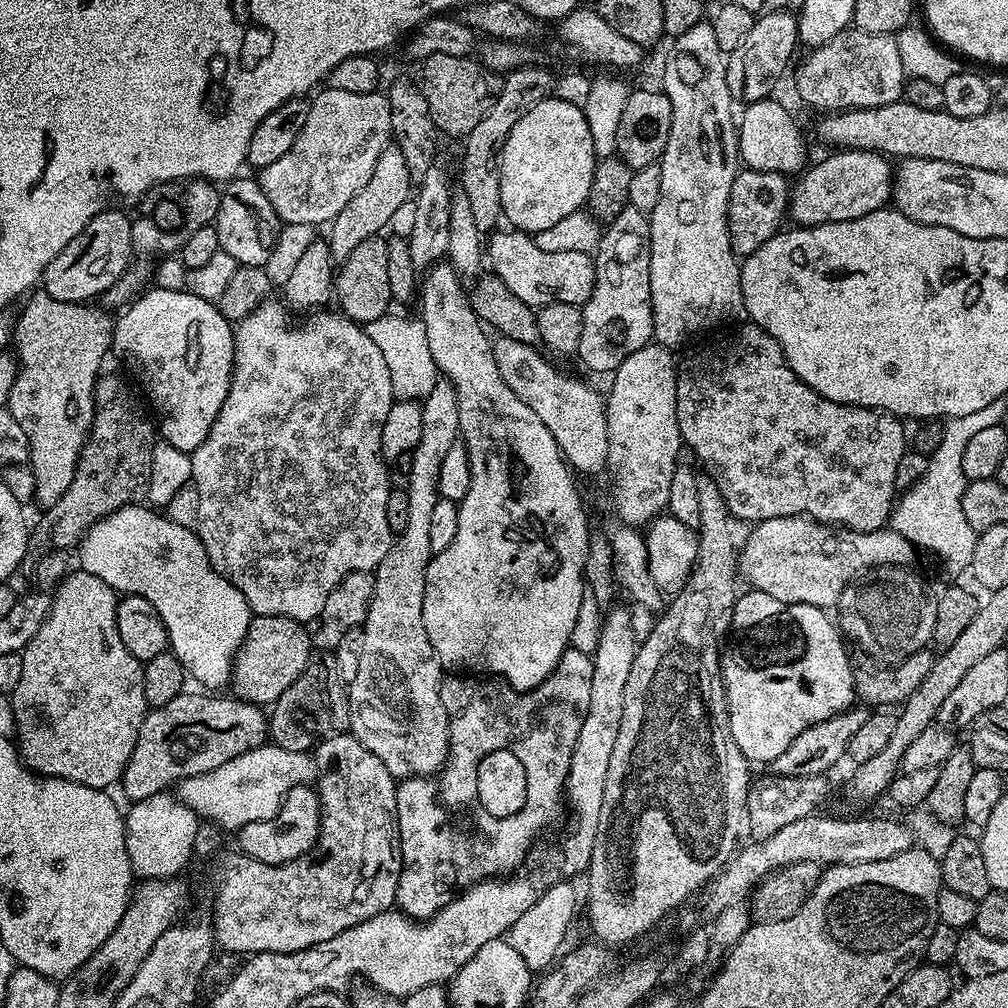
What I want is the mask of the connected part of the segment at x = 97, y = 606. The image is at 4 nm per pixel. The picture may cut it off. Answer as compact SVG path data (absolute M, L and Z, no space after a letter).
M83 570L69 571L64 580L60 583L52 596L52 605L48 611L48 616L44 619L44 625L34 634L34 638L24 647L22 653L22 678L18 678L18 686L11 689L10 699L12 701L12 713L16 719L15 735L18 739L18 755L25 767L38 776L57 776L63 780L69 780L82 786L90 786L101 790L111 789L111 784L121 779L130 762L130 754L134 754L134 746L138 742L138 734L142 730L144 717L148 715L150 709L146 702L144 693L144 664L130 650L126 650L126 645L122 642L122 637L118 634L118 618L116 617L116 601L118 593L102 578L94 578L94 574Z

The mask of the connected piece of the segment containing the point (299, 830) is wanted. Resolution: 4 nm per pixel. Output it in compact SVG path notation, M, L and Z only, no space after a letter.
M299 784L286 794L278 814L272 820L259 820L253 824L243 824L238 829L239 851L249 860L267 864L285 864L299 860L311 853L320 837L320 798L315 787Z

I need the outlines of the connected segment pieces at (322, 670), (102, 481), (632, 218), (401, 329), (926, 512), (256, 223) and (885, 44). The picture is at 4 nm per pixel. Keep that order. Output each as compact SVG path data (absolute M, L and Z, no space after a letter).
M309 662L306 670L270 708L270 740L291 752L315 749L327 736L343 733L348 728L348 690L331 663Z
M101 371L100 377L96 379L94 390L96 413L92 419L92 429L88 431L88 440L82 446L78 466L74 470L74 482L70 482L70 490L66 490L66 494L62 494L62 498L58 498L54 506L43 509L44 517L37 524L31 525L28 533L29 561L41 560L46 554L57 550L75 549L90 525L98 523L101 518L110 515L114 510L125 508L128 504L139 504L147 497L150 462L154 446L158 443L158 428L145 401L139 395L136 397L132 393L131 386L118 373L108 371Z
M631 206L603 229L595 253L596 285L582 306L582 338L575 355L592 372L615 373L616 367L634 350L642 350L653 339L652 291L650 290L650 220Z
M389 314L363 325L364 332L374 338L386 358L392 394L396 400L423 401L430 394L430 390L434 390L438 379L438 369L430 354L430 342L426 338L423 319L415 319L407 320L404 316Z
M994 403L982 406L982 410L974 410L974 414L951 417L944 424L944 440L938 450L931 453L926 474L895 501L890 517L891 531L902 534L917 549L937 552L944 559L945 570L952 576L971 569L978 535L962 512L962 498L969 484L962 470L962 454L978 430L1001 423L1000 407L999 403Z
M233 178L223 185L214 227L221 252L230 254L237 265L263 268L278 242L282 221L274 206L270 206L270 198L266 198L259 179L240 179Z
M859 30L839 32L833 40L811 49L809 56L797 63L796 92L812 108L832 108L828 110L847 110L850 108L881 108L887 104L897 103L904 95L906 82L898 82L898 78L906 78L905 72L890 70L888 60L899 58L898 43L891 35Z

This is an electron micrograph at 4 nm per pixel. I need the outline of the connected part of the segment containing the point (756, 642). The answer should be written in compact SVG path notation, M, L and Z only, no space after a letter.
M748 590L737 600L734 610L732 611L732 623L730 625L730 635L726 640L726 647L723 649L720 657L720 676L724 679L724 701L728 707L728 729L742 754L750 762L756 760L760 764L767 765L769 762L776 760L802 730L814 726L823 720L829 720L831 716L837 716L839 712L845 712L847 708L853 707L857 699L856 682L854 679L854 664L848 661L848 652L844 649L846 645L845 637L842 635L839 627L828 617L829 613L823 608L815 608L809 604L787 604L778 602L778 598L770 598L770 594L762 594L755 590Z

